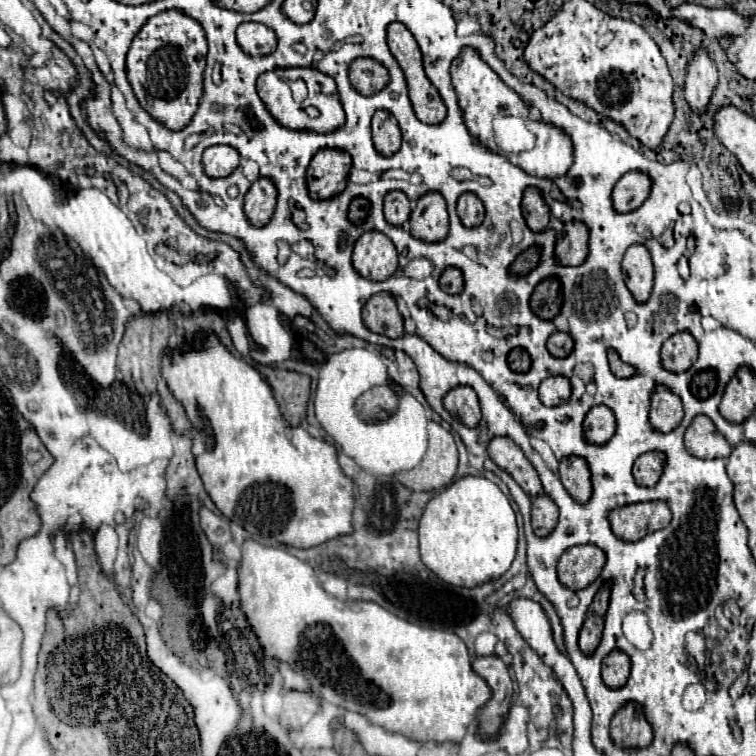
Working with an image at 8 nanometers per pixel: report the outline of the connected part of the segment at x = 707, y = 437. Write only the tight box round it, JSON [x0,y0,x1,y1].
[684,415,732,459]

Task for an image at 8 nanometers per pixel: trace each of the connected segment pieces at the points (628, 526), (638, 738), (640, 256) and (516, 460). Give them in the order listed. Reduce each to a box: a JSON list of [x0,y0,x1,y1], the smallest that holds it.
[[608,501,670,541],[610,701,654,747],[622,243,654,303],[488,437,542,497]]

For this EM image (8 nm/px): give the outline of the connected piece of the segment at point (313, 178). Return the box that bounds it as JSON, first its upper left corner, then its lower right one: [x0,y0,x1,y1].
[308,149,352,199]

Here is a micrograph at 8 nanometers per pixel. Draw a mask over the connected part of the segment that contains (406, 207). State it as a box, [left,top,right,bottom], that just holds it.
[384,191,410,225]

